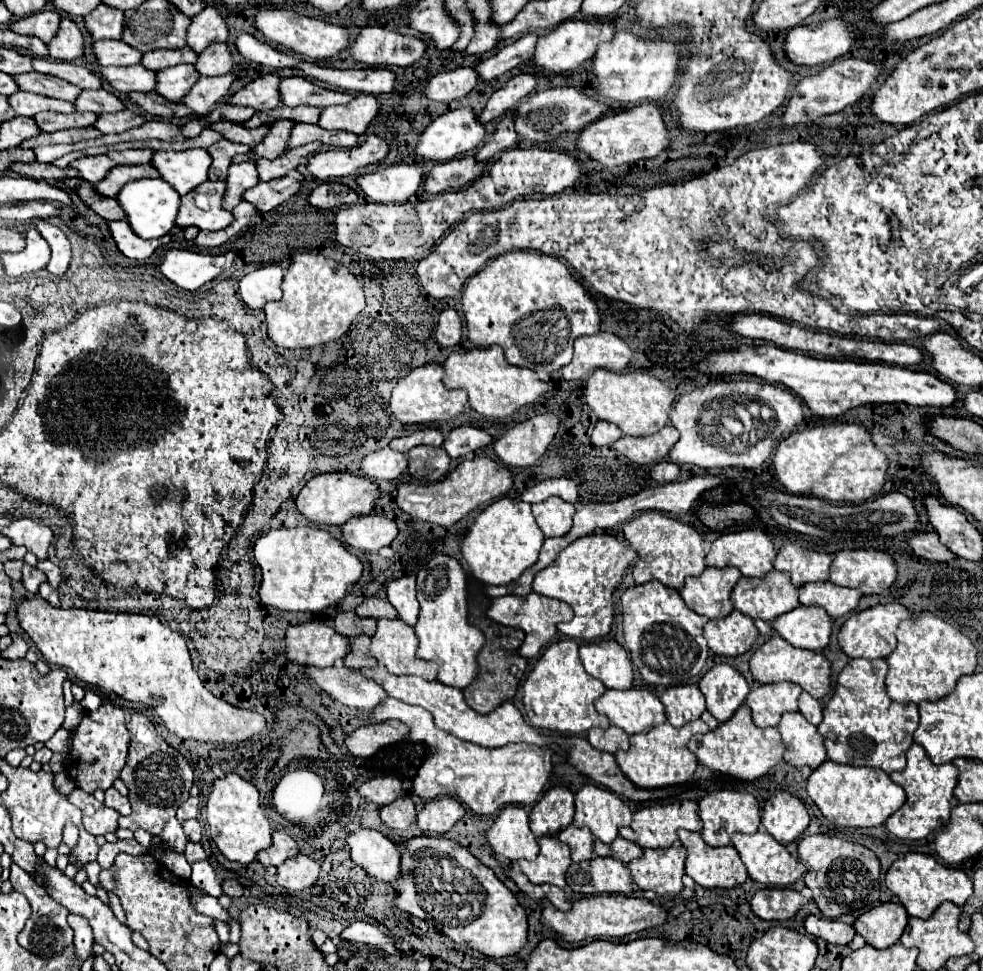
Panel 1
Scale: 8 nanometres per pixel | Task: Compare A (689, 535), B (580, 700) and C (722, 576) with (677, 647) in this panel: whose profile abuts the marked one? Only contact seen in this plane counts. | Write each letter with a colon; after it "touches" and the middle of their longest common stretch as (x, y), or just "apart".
A: touches (660, 582)
B: apart
C: touches (690, 607)

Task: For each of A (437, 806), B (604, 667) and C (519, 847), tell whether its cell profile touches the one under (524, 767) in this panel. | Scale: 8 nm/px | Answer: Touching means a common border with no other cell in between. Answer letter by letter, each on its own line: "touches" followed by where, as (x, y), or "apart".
A: touches (449, 797)
B: apart
C: touches (508, 805)

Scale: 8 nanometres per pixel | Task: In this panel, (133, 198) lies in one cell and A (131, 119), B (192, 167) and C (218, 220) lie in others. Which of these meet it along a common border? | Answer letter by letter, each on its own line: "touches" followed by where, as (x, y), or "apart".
A: apart
B: touches (170, 185)
C: touches (177, 214)

